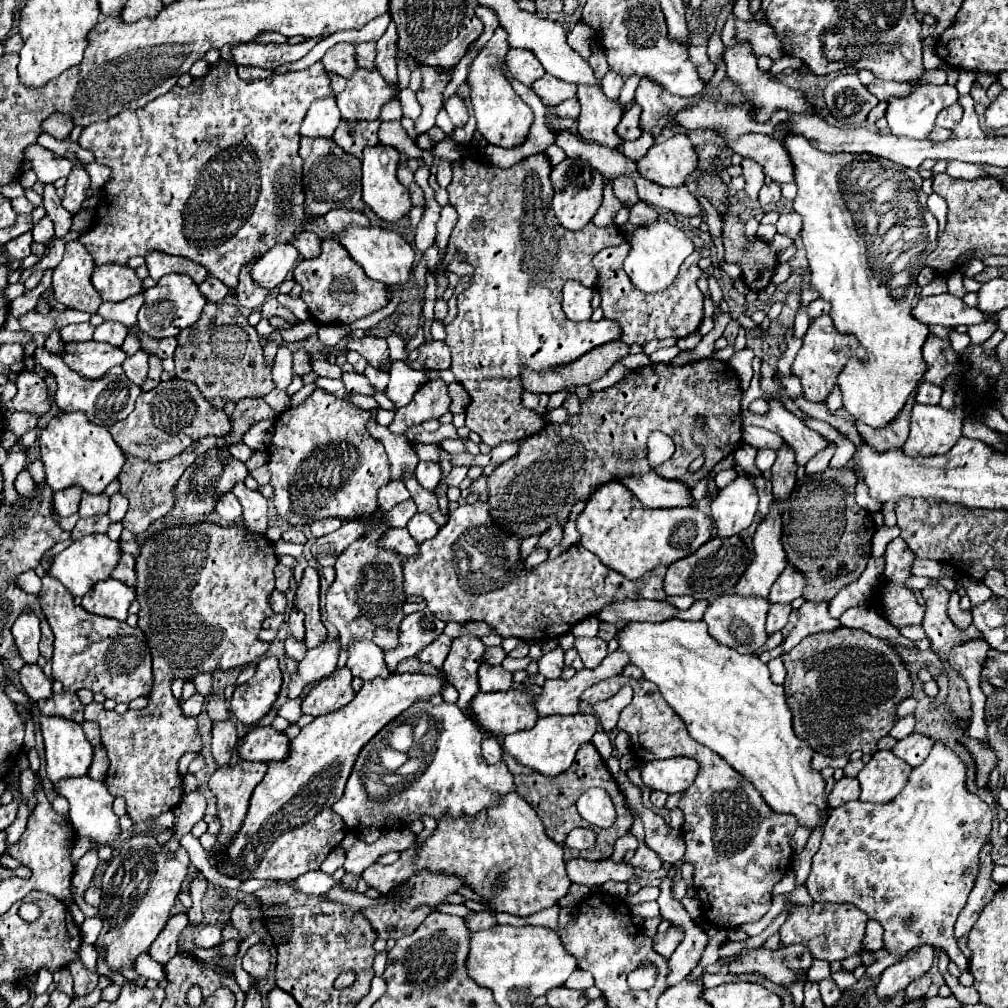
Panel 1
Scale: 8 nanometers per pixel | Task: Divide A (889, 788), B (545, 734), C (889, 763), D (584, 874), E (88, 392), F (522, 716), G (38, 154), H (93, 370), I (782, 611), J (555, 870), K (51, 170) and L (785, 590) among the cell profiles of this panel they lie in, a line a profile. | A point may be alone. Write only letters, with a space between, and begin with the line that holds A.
A C
B
D
E
F
G K
H
I
J
L

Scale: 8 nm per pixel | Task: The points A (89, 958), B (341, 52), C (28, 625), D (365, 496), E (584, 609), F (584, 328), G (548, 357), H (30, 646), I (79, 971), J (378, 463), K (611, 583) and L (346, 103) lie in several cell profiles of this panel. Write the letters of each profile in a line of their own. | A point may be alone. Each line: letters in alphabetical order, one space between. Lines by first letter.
A
B
C H
D J
E K
F G
I
L

